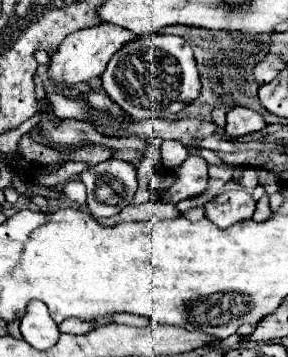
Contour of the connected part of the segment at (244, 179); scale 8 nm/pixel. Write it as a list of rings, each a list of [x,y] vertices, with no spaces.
[[[245,168],[237,180],[241,186],[245,188],[254,189],[259,185],[259,176],[255,172],[255,168]]]

